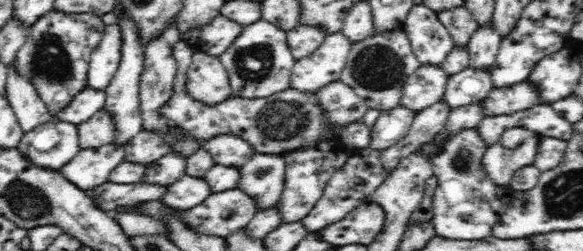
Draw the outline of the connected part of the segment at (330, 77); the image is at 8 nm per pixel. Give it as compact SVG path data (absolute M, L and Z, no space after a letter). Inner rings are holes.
M341 32L329 34L312 54L295 62L289 88L317 93L319 88L337 82L353 44Z

